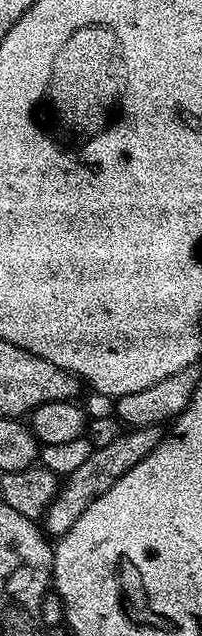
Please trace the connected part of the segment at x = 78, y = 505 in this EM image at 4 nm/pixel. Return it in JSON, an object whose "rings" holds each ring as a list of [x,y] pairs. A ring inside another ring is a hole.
{"rings":[[[136,426],[124,429],[123,434],[111,443],[94,447],[89,460],[84,460],[73,473],[62,479],[59,491],[41,519],[42,529],[52,539],[62,538],[65,532],[69,532],[69,528],[73,528],[73,524],[77,524],[77,516],[81,516],[81,512],[85,512],[85,508],[89,508],[89,504],[93,504],[93,500],[101,496],[101,492],[121,480],[121,476],[125,476],[125,472],[129,472],[133,464],[141,464],[141,460],[149,456],[153,448],[157,448],[163,436],[164,431],[158,426]]]}

